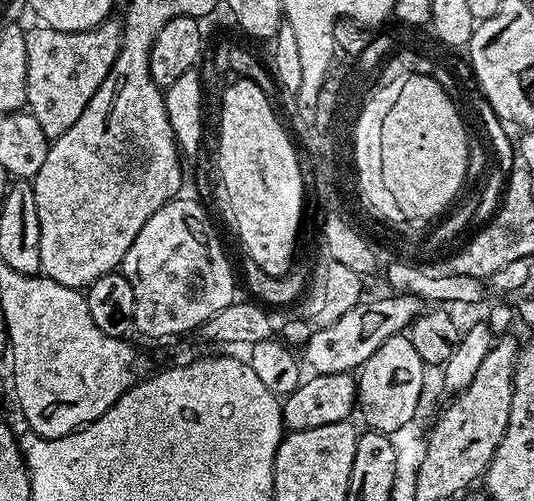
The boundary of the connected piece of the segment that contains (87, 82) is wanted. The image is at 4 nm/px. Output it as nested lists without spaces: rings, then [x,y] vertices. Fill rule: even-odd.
[[[108,21],[101,23],[94,27],[91,31],[58,31],[52,27],[45,27],[42,25],[36,26],[36,31],[28,30],[27,37],[27,107],[29,113],[33,117],[37,117],[37,125],[41,125],[44,134],[47,135],[48,140],[54,141],[60,139],[64,133],[68,131],[73,125],[73,121],[77,121],[77,117],[81,117],[81,113],[85,113],[85,105],[89,105],[89,101],[93,97],[93,93],[97,93],[97,89],[101,89],[101,83],[105,81],[105,77],[109,73],[115,58],[119,53],[119,41],[121,38],[121,27],[118,22]]]

